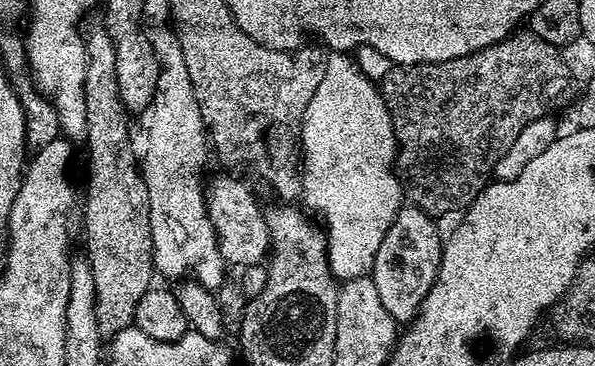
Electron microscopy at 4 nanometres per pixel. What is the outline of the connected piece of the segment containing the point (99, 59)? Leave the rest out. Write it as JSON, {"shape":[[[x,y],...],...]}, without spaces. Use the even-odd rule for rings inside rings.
{"shape":[[[96,25],[85,35],[87,68],[85,69],[85,125],[87,133],[87,200],[83,203],[84,229],[87,230],[86,266],[90,267],[95,285],[97,325],[104,336],[110,337],[123,330],[135,318],[137,301],[153,285],[152,251],[150,235],[149,192],[140,175],[140,166],[131,147],[132,125],[127,124],[129,113],[117,89],[117,61],[109,41],[107,28]]]}

